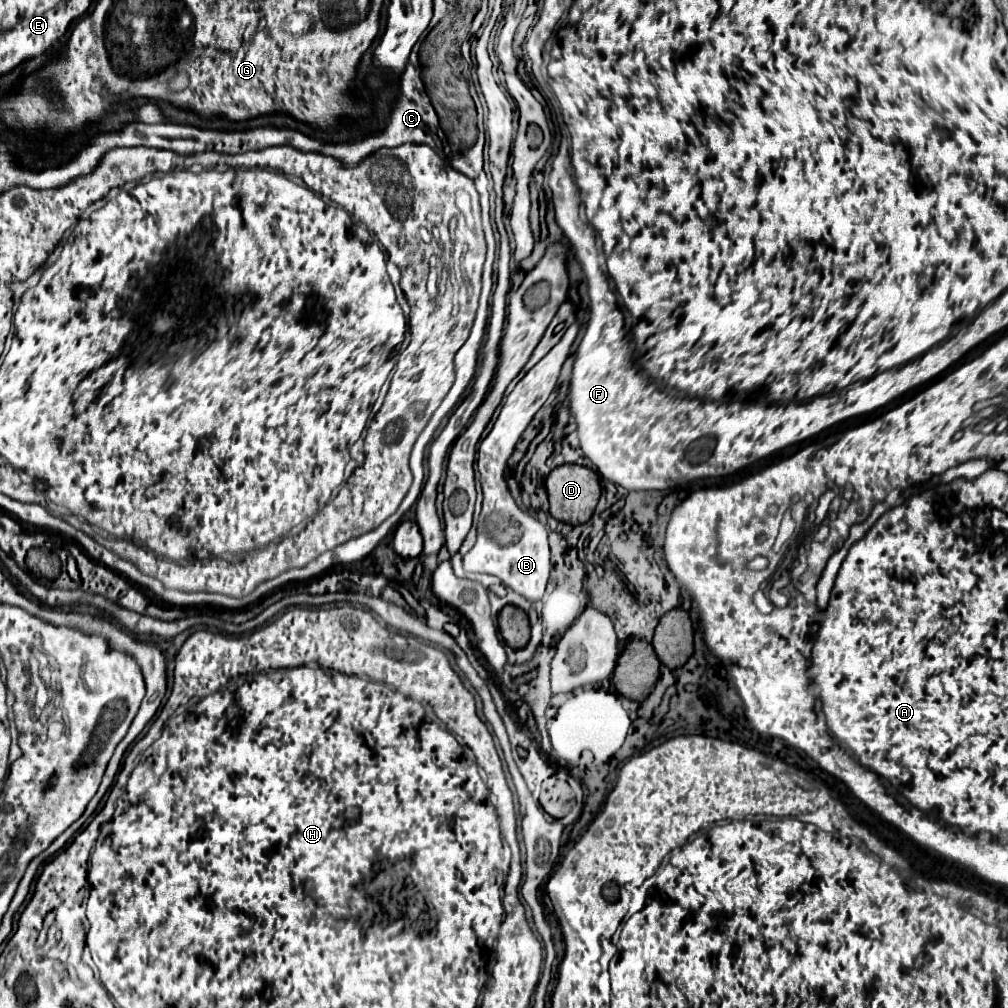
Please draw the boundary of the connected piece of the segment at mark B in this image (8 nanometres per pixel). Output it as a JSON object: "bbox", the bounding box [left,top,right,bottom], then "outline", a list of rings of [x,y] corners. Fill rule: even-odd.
{"bbox":[463,323,579,603],"outline":[[[573,323],[563,339],[535,365],[531,367],[525,377],[515,385],[515,389],[505,397],[505,403],[501,407],[501,413],[491,429],[491,433],[481,441],[477,451],[477,469],[481,473],[481,487],[483,487],[483,509],[477,523],[477,543],[473,549],[463,557],[465,571],[471,573],[487,573],[495,575],[503,581],[503,585],[511,587],[515,593],[523,595],[527,601],[535,603],[543,597],[545,585],[550,577],[551,561],[550,547],[547,543],[547,527],[541,525],[535,517],[523,513],[505,483],[505,465],[509,455],[513,453],[513,447],[533,415],[541,409],[541,405],[547,401],[549,393],[555,389],[559,369],[563,361],[569,357],[571,345],[577,337],[579,325]]]}

